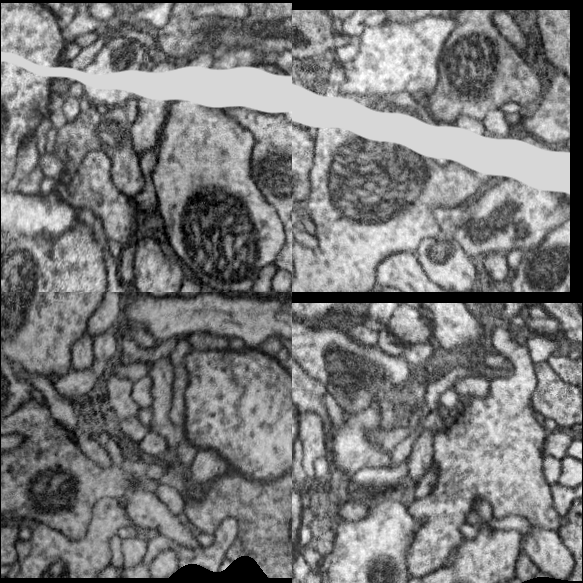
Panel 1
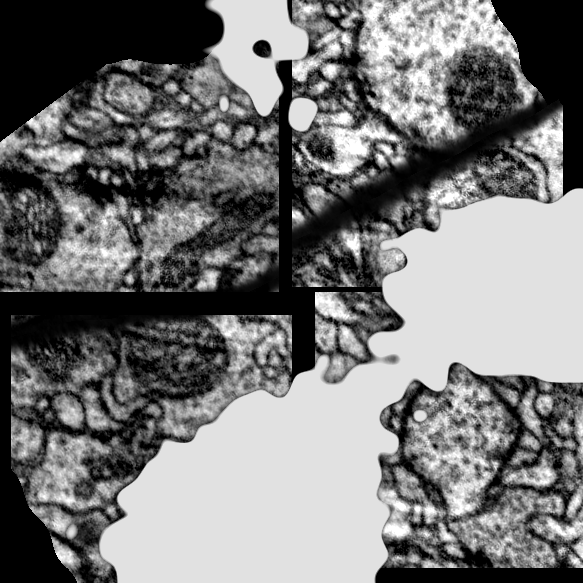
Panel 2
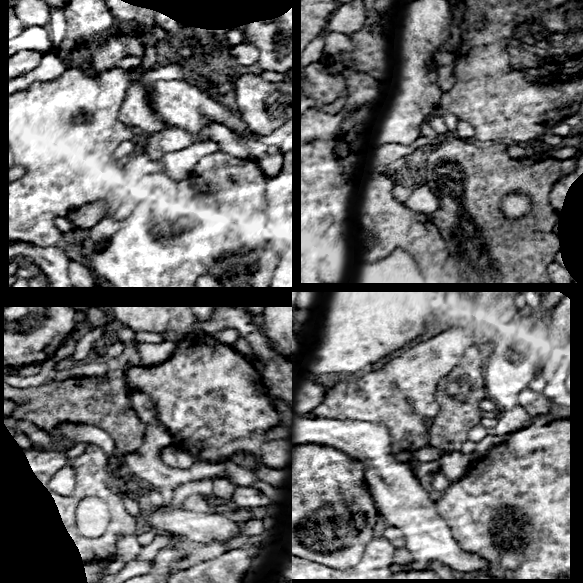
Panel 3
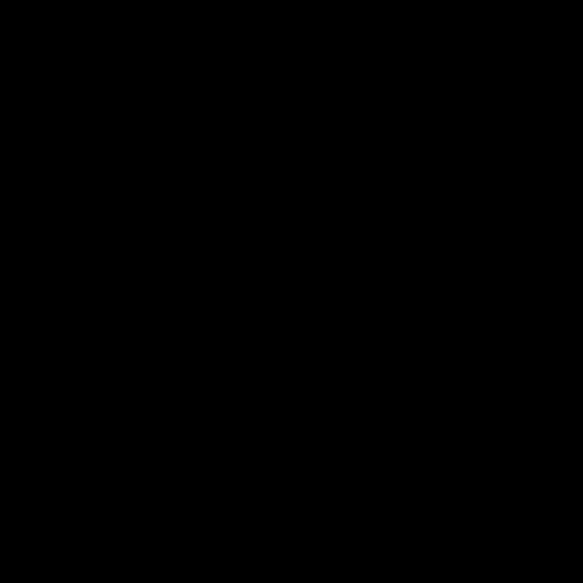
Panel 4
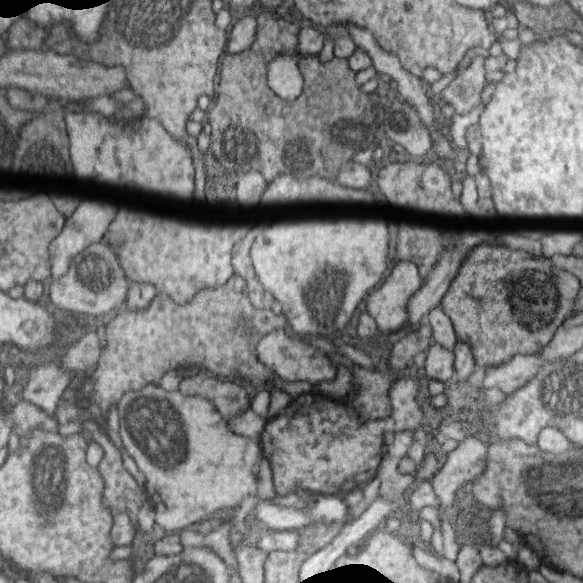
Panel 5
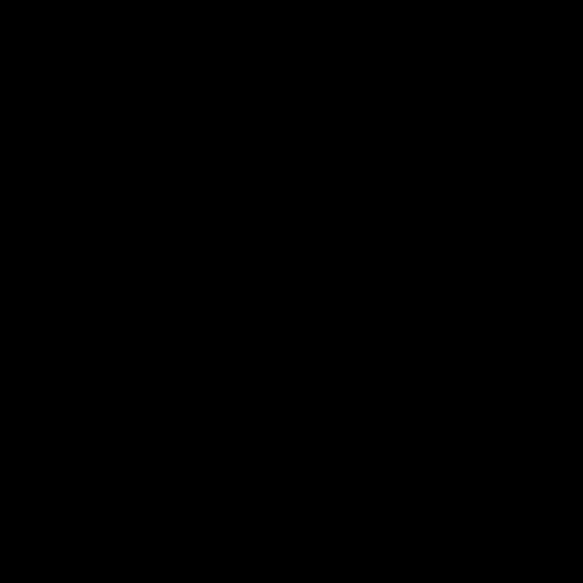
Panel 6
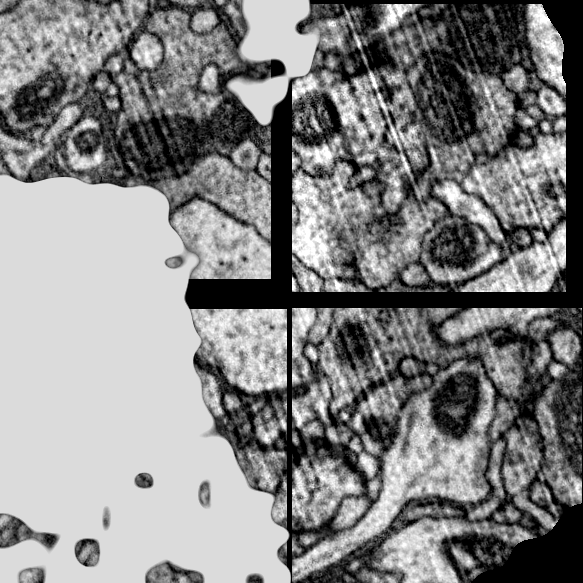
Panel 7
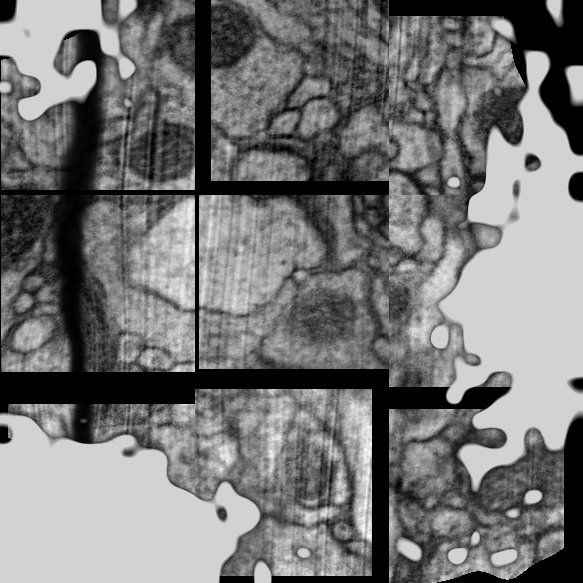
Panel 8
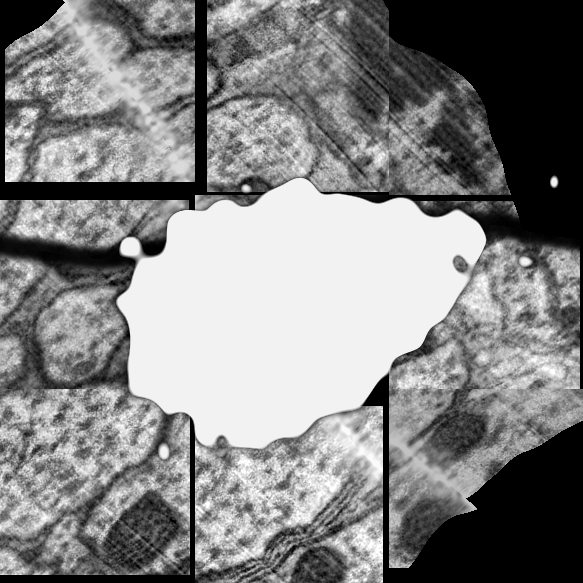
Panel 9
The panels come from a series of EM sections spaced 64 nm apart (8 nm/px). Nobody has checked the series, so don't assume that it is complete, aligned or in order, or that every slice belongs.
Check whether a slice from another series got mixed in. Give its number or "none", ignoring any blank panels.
9

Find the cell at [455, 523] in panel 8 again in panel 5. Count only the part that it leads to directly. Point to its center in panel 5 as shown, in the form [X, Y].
[47, 385]

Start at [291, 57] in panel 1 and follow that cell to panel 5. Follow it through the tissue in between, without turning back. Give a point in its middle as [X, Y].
[250, 189]

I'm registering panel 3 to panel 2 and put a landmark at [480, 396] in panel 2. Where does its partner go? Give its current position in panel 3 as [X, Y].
[241, 430]

